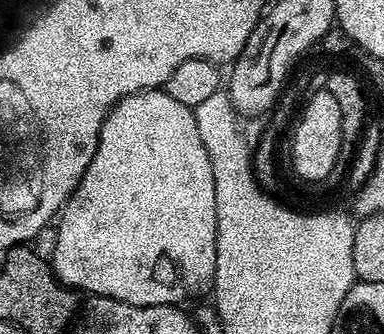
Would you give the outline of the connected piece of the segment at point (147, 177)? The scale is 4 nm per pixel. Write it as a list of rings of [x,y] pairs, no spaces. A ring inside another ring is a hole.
[[[145,91],[131,93],[123,97],[108,112],[102,123],[102,131],[98,139],[98,151],[94,151],[94,159],[90,167],[86,167],[86,175],[72,192],[64,208],[58,214],[58,244],[54,247],[54,255],[50,262],[56,278],[84,295],[109,297],[131,305],[175,305],[187,297],[196,297],[204,288],[212,285],[216,274],[216,204],[214,203],[214,171],[210,167],[210,155],[206,155],[206,147],[202,147],[202,135],[198,135],[198,123],[193,110],[187,109],[182,103],[170,99],[163,91]]]

